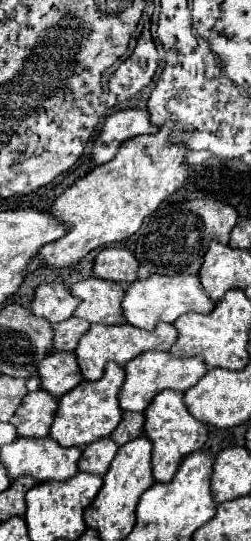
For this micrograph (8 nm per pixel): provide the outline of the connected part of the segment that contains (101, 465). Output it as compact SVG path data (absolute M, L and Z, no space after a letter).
M109 437L99 439L97 443L91 443L89 447L83 449L83 455L79 459L79 471L103 477L109 471L109 465L111 465L117 449L119 447Z

